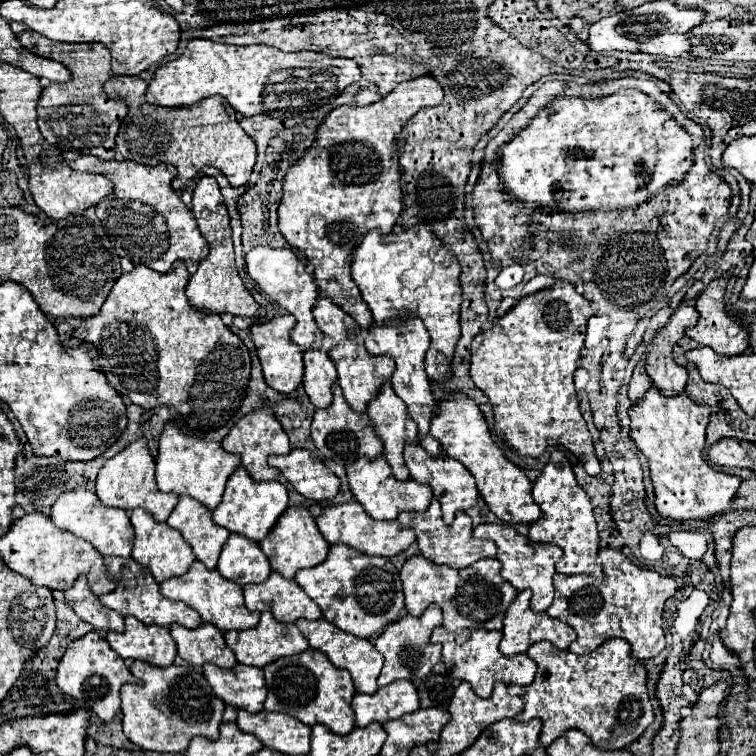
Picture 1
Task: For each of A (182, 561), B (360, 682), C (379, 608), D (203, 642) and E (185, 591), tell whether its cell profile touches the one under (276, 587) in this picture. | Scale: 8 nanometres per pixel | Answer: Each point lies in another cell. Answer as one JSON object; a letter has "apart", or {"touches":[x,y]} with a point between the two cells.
{"A":"apart","B":{"touches":[307,619]},"C":{"touches":[308,596]},"D":"apart","E":{"touches":[246,604]}}

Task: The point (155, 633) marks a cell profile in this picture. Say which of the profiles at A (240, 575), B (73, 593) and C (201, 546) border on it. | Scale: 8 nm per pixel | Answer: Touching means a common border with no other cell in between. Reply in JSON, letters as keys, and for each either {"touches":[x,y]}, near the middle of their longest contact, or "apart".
{"A":"apart","B":{"touches":[119,631]},"C":"apart"}

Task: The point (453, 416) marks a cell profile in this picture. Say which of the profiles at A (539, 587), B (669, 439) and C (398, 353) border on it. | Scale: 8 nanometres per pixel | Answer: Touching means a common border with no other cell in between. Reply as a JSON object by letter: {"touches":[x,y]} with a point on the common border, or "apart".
{"A":{"touches":[506,524]},"B":"apart","C":{"touches":[429,429]}}

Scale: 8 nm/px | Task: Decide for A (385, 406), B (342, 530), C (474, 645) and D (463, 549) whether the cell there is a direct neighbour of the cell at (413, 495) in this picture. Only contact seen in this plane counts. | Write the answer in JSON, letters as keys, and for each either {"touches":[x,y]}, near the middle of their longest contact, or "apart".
{"A":{"touches":[392,472]},"B":{"touches":[369,515]},"C":"apart","D":{"touches":[415,511]}}

